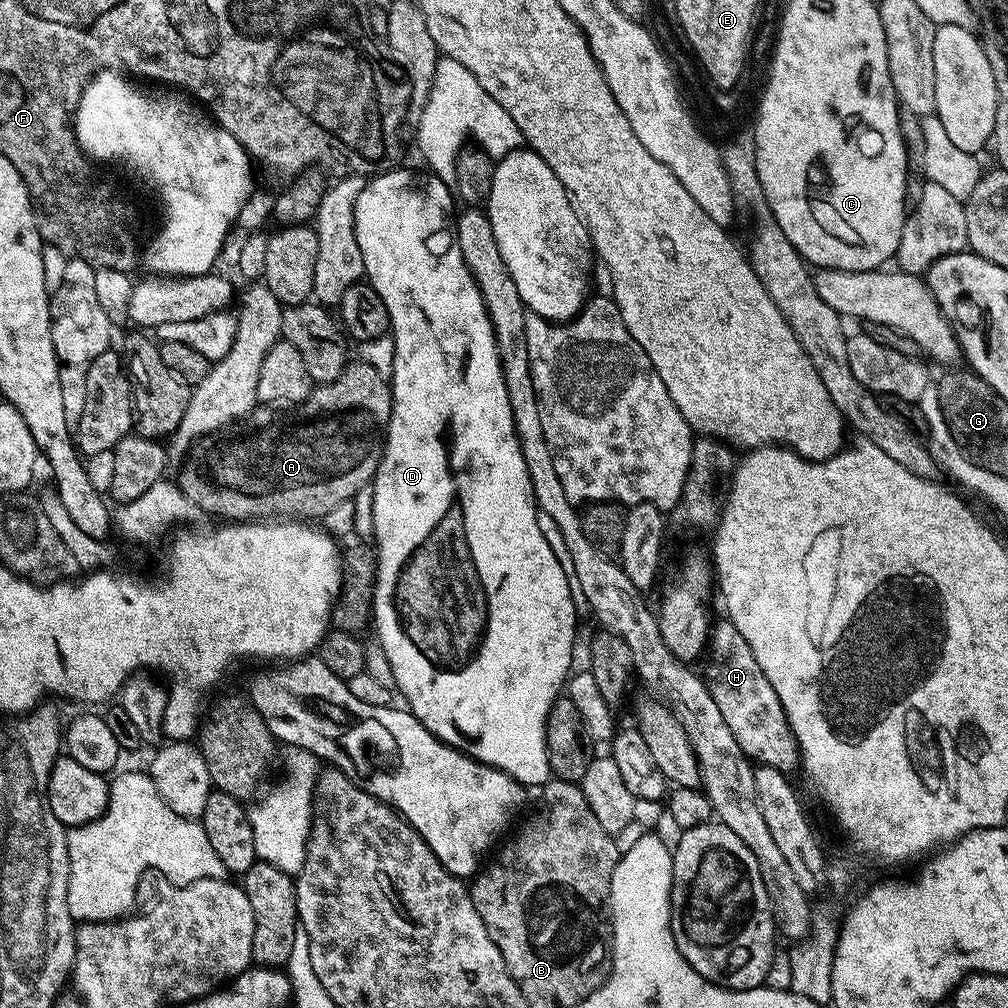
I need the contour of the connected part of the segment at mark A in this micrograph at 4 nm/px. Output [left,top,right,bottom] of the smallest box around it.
[178,362,392,522]

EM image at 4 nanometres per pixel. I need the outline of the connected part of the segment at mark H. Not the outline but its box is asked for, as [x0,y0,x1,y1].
[704,620,800,774]

